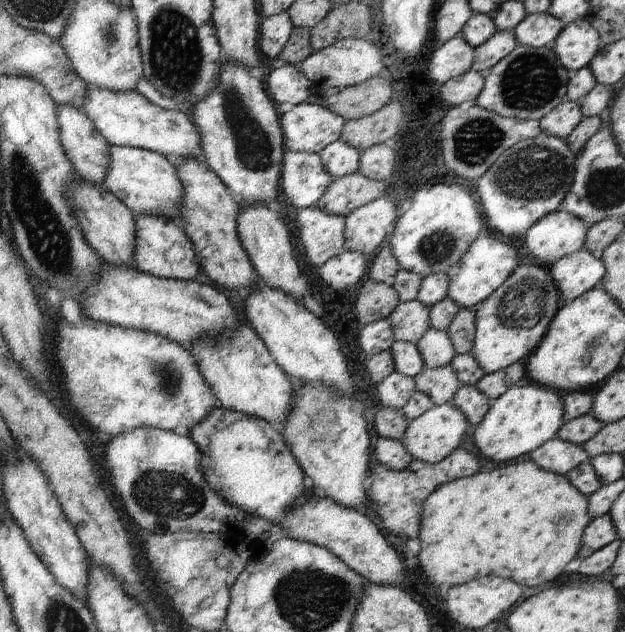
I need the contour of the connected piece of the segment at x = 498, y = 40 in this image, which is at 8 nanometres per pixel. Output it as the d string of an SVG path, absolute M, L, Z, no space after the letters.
M513 30L497 32L482 45L474 48L472 70L486 73L493 65L504 59L518 46Z

